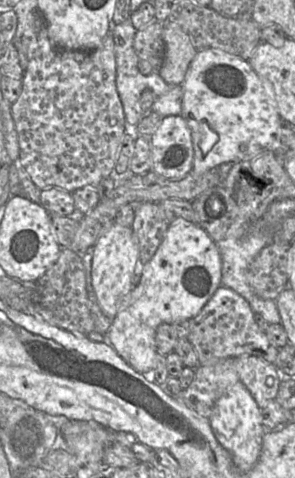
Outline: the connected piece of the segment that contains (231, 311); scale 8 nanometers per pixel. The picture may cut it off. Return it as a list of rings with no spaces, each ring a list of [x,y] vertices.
[[[220,286],[200,313],[191,319],[191,330],[188,339],[195,348],[198,356],[198,365],[211,365],[219,360],[241,355],[255,355],[275,364],[279,348],[274,346],[267,334],[255,321],[255,312],[248,301],[229,287]]]

